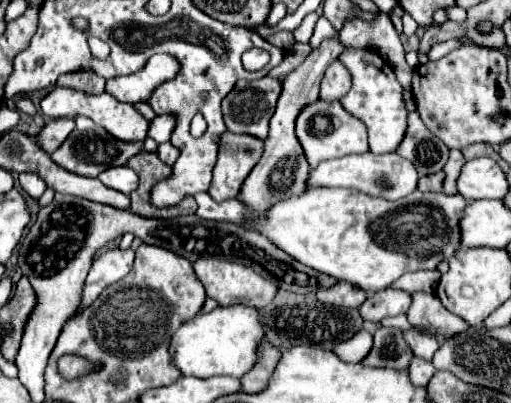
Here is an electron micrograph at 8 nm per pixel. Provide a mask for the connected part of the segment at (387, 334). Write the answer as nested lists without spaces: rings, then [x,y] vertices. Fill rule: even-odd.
[[[379,328],[375,332],[375,342],[371,352],[363,358],[363,366],[371,368],[393,368],[407,370],[413,360],[413,350],[405,342],[401,330],[397,328]]]

